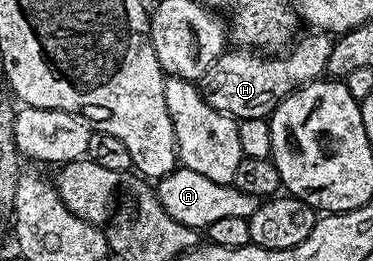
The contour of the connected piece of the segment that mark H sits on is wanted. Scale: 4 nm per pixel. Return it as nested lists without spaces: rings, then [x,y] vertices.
[[[326,34],[310,35],[314,36],[299,35],[288,50],[281,54],[263,54],[258,50],[223,52],[196,81],[204,102],[208,102],[212,110],[220,110],[220,114],[228,114],[237,121],[248,118],[267,119],[286,96],[305,84],[311,84],[326,72],[328,54],[332,54],[334,40]]]

